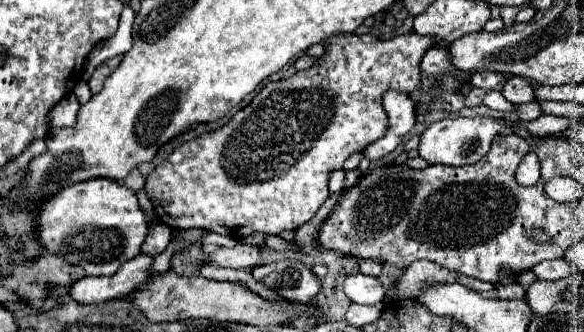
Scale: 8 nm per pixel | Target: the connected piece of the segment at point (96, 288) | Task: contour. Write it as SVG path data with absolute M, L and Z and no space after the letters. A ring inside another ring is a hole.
M140 253L138 257L126 261L116 275L110 277L82 277L72 285L70 297L78 303L102 303L110 299L128 297L140 285L146 283L150 275L152 257Z

